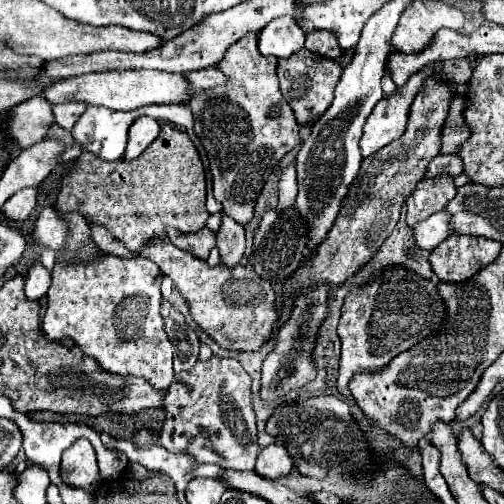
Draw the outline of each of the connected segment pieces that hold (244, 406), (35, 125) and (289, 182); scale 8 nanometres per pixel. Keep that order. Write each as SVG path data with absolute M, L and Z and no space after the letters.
M212 356L208 362L198 362L188 372L176 374L172 386L164 396L166 420L160 432L160 444L168 452L188 454L196 462L218 464L222 468L232 468L232 470L254 470L258 458L258 438L256 438L256 416L252 410L250 384L252 380L248 372L236 360L218 358L218 356Z
M38 96L14 106L10 110L10 118L2 126L2 132L10 136L20 148L28 148L44 140L52 124L52 106L48 106L48 102Z
M290 164L280 178L280 194L278 194L278 208L284 210L288 206L294 206L296 200L296 168L294 164Z

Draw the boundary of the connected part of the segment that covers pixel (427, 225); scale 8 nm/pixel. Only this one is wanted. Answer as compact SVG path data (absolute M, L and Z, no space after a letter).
M446 210L432 214L428 220L420 222L420 226L414 230L416 244L422 250L432 250L434 246L438 246L442 240L446 240L452 234L448 226L450 226L450 214Z

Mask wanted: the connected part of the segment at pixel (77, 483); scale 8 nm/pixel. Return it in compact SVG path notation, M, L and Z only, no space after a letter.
M76 440L68 450L64 450L60 460L60 478L72 488L82 488L88 492L98 492L102 486L96 452L88 440Z

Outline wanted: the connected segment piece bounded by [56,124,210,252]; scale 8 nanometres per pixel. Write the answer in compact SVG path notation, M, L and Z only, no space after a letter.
M164 124L160 136L142 152L140 158L132 162L100 162L100 158L92 158L92 154L88 152L80 154L74 168L68 170L62 178L62 190L56 200L56 210L60 210L62 214L82 214L88 224L104 226L130 252L136 252L144 242L148 242L148 238L166 238L166 226L174 226L180 232L198 232L200 228L204 228L210 216L206 212L204 166L188 134Z

